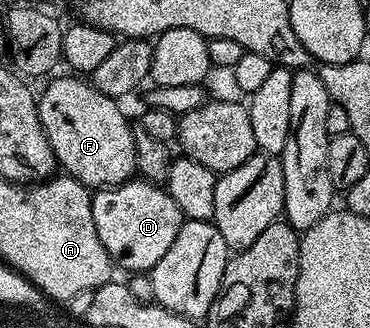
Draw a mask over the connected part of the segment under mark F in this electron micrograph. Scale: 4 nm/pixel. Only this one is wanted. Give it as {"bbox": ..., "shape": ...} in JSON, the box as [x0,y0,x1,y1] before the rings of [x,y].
{"bbox":[38,74,136,190],"shape":[[[76,74],[67,75],[57,75],[52,78],[57,78],[57,80],[49,79],[44,93],[39,93],[38,96],[42,130],[54,150],[57,165],[67,175],[73,176],[90,190],[115,188],[116,185],[133,179],[136,172],[136,138],[134,128],[128,125],[123,110],[119,108],[121,105],[117,101],[111,100],[106,94],[94,90],[94,86],[87,79]]]}

